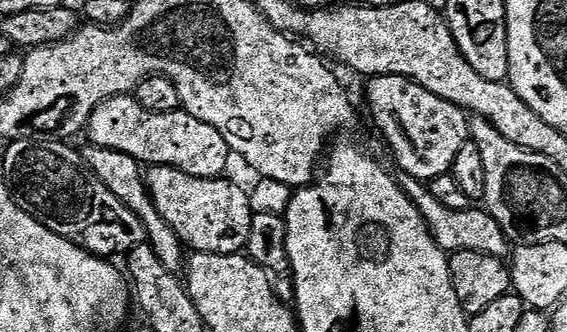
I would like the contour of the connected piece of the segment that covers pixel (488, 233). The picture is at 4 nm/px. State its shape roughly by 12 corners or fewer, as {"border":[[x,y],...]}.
{"border":[[400,175],[442,252],[503,258],[512,241],[482,207],[452,210]]}

